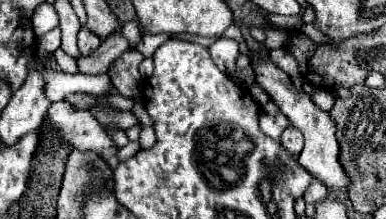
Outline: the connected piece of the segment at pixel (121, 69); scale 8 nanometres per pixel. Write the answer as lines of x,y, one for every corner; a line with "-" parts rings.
125,51
121,57
115,59
115,63
109,66
107,71
111,82
116,86
117,91
127,98
139,97
143,77
139,73
139,63
145,57
139,51

